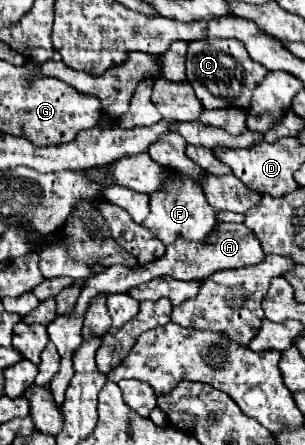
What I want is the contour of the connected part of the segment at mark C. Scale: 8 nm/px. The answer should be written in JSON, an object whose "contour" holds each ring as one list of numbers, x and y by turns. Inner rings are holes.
{"contour":[[205,38,197,42,189,42,187,46,187,64,185,64,187,82,193,86,197,98,207,110,213,110,219,106,249,106,249,96,257,82,255,78,265,78,267,72,269,70,265,66,251,60,245,46,237,40],[233,80,237,80,235,86,233,86]]}

